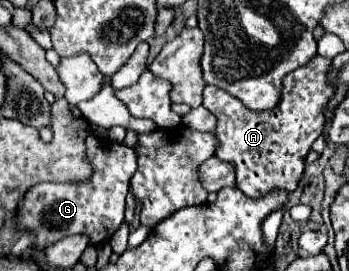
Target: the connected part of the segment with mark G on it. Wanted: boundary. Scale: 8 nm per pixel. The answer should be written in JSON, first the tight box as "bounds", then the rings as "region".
{"bounds":[19,137,137,249],"region":[[[87,137],[87,163],[93,167],[93,175],[87,181],[77,183],[39,183],[25,195],[25,205],[19,209],[19,227],[37,233],[35,247],[45,249],[55,241],[85,233],[93,245],[105,243],[123,223],[125,197],[129,193],[129,181],[137,169],[135,151],[123,143],[107,143],[97,137]]]}

